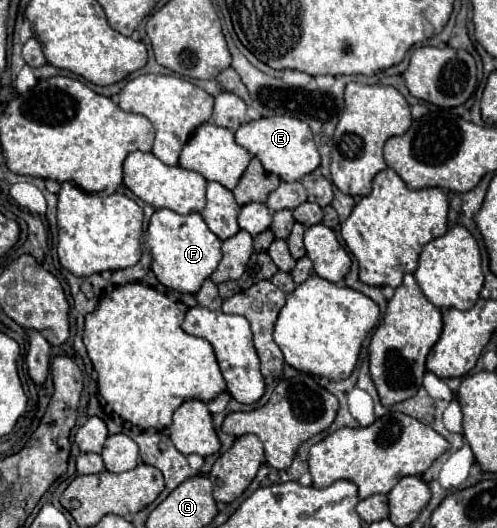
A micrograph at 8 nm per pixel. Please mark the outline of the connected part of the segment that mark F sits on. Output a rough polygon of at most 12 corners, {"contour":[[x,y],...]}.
{"contour":[[161,208],[145,244],[157,280],[195,294],[221,262],[199,212]]}

